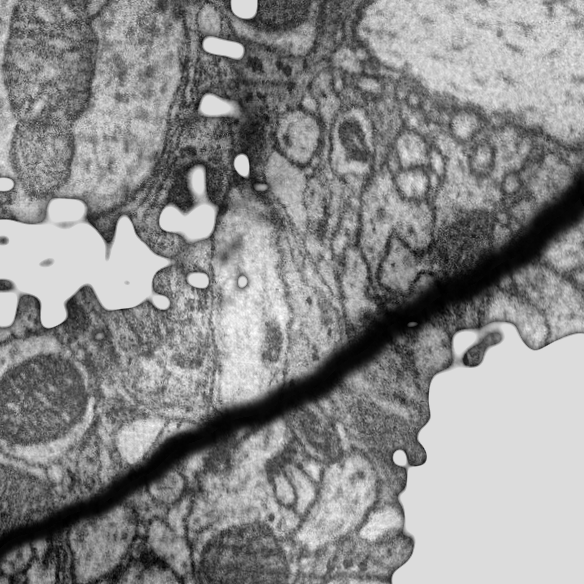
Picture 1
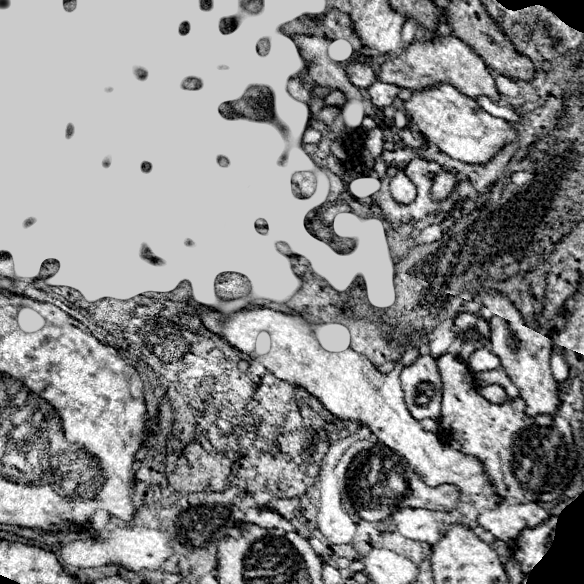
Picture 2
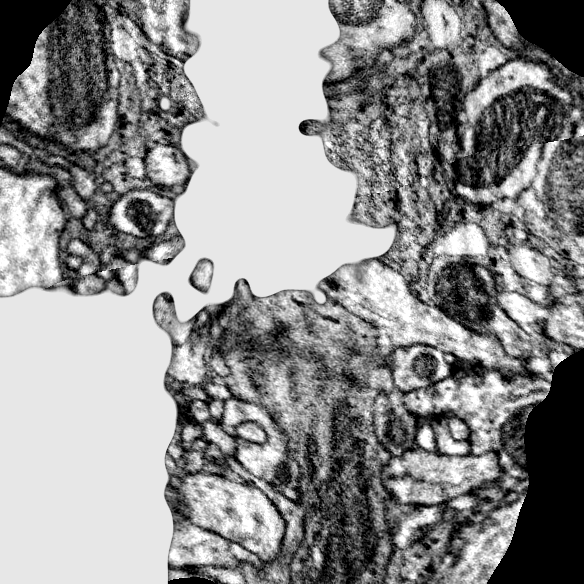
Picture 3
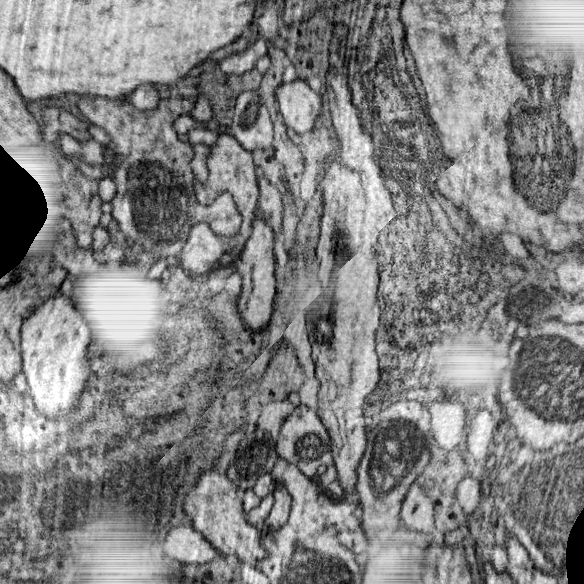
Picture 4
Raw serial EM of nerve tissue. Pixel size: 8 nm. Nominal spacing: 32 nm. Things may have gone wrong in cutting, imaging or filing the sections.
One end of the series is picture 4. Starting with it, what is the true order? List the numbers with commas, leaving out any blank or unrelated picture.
4, 1, 3, 2

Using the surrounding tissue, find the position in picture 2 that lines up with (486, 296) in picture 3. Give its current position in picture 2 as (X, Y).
(394, 502)

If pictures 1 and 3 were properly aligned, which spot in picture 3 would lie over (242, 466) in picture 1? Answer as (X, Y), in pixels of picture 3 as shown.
(466, 389)

